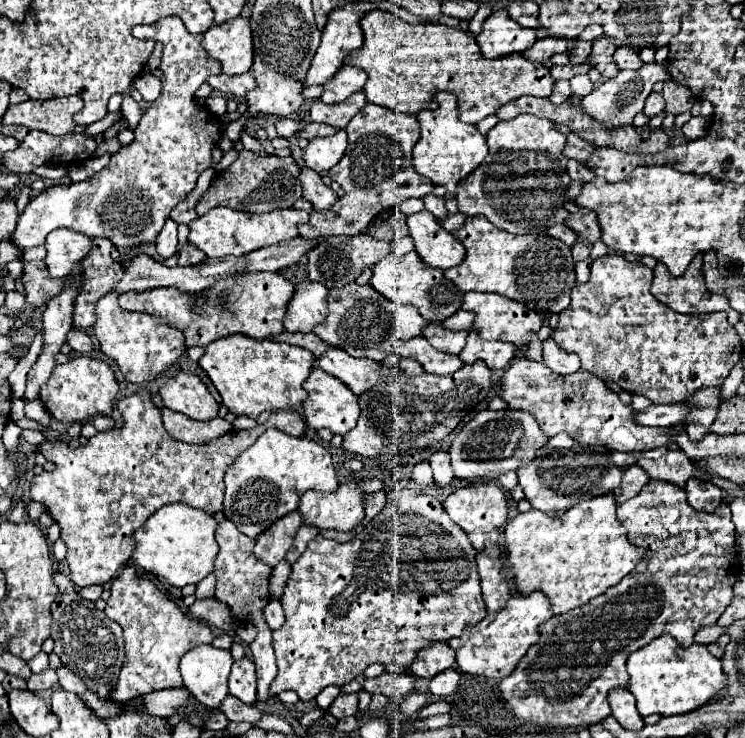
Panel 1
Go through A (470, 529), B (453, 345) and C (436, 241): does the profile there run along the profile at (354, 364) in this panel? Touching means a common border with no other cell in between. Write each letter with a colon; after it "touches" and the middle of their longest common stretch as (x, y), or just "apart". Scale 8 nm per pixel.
A: apart
B: apart
C: apart

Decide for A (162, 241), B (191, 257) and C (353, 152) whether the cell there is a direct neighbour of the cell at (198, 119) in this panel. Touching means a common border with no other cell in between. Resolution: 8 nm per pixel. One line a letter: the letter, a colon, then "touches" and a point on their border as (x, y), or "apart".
A: touches (161, 229)
B: apart
C: apart

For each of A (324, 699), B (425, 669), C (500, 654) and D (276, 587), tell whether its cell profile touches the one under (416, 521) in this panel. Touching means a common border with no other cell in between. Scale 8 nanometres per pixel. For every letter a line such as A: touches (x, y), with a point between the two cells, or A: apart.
A: touches (327, 687)
B: touches (426, 646)
C: touches (468, 626)
D: touches (286, 582)

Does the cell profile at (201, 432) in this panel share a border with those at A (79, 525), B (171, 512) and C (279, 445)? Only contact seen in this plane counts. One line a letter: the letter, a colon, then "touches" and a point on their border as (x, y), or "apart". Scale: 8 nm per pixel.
A: touches (184, 440)
B: apart
C: apart

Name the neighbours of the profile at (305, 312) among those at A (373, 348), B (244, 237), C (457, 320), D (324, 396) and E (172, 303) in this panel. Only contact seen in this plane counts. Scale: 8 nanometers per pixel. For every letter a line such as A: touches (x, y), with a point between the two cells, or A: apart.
A: touches (327, 311)
B: apart
C: apart
D: apart
E: touches (287, 306)

